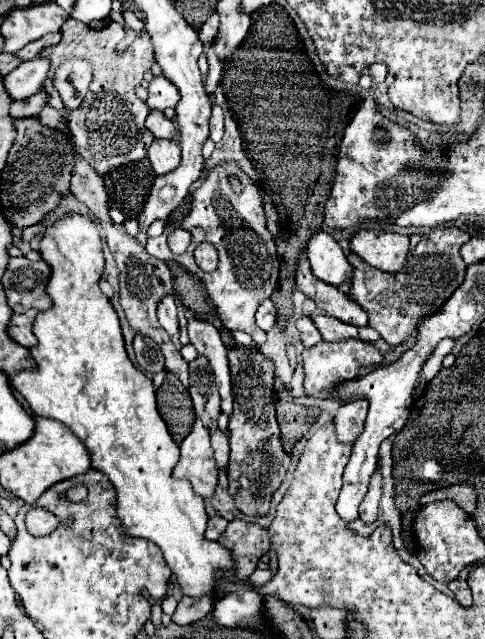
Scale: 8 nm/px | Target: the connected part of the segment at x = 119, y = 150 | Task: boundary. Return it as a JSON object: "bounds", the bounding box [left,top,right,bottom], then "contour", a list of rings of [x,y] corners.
{"bounds":[39,18,155,178],"contour":[[[73,18],[61,28],[61,42],[53,48],[45,48],[39,56],[51,58],[51,70],[67,60],[83,58],[93,64],[93,82],[79,108],[69,112],[69,130],[81,158],[93,166],[93,170],[103,178],[109,172],[147,158],[147,150],[153,144],[151,132],[145,128],[145,118],[149,116],[149,106],[135,96],[135,86],[143,80],[143,74],[151,70],[155,62],[153,46],[147,32],[139,34],[131,46],[119,50],[119,42],[125,40],[127,32],[119,22],[107,24],[103,30],[93,30]]]}

